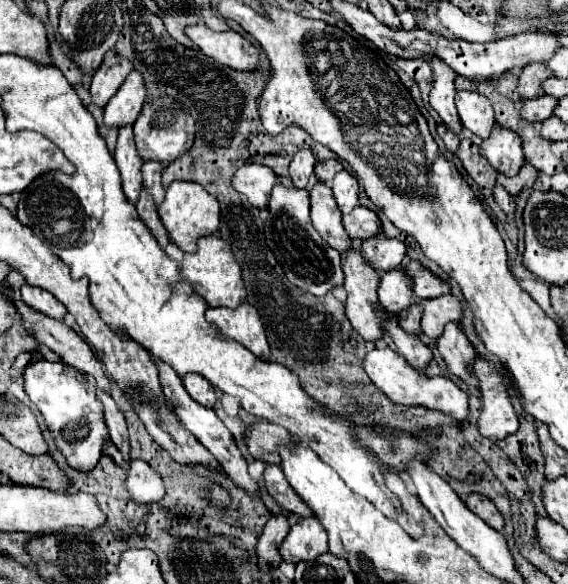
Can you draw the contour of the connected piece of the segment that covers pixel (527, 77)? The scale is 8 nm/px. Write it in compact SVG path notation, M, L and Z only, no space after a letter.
M527 64L525 68L521 68L519 74L519 84L517 84L517 94L521 100L531 100L531 98L539 98L543 96L543 88L541 82L545 78L549 78L551 74L547 74L547 68L543 64Z

